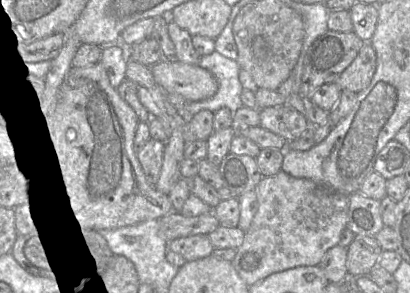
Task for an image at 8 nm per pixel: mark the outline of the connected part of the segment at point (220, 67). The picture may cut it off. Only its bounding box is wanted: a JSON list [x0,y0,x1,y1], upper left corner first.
[187,50,243,115]

